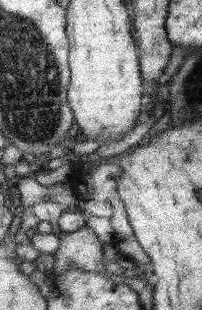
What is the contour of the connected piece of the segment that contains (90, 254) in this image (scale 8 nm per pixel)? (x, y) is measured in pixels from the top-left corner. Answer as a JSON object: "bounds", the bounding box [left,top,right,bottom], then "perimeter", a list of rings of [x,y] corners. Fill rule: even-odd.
{"bounds":[52,225,127,284],"perimeter":[[[84,225],[75,231],[60,232],[56,236],[59,244],[52,253],[55,261],[52,275],[73,268],[103,274],[115,283],[127,284],[125,276],[112,275],[104,269],[102,242],[97,239],[91,228]]]}

